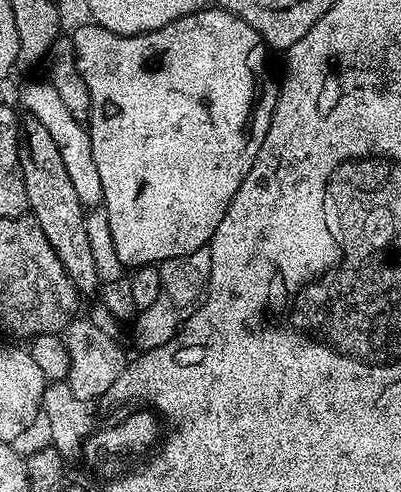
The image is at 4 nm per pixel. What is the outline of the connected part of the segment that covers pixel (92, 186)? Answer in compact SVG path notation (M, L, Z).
M47 80L32 81L20 93L20 101L24 104L27 116L31 120L42 123L46 131L50 131L50 139L58 147L58 155L62 155L62 167L66 167L66 175L70 175L70 183L74 191L78 191L78 199L86 207L96 207L104 200L102 179L98 179L98 167L94 163L94 155L90 147L90 135L87 128L75 117L66 111L66 103L58 91Z

